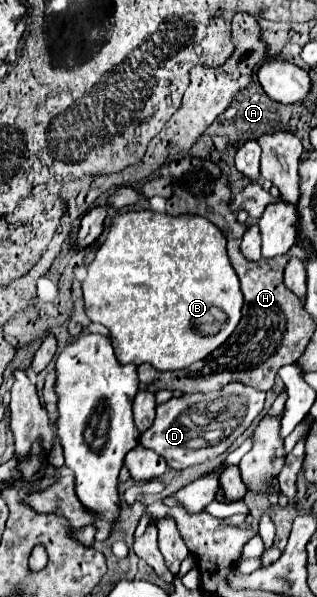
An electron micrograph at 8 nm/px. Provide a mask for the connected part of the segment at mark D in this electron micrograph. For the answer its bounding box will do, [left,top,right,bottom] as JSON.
[140,384,266,470]

